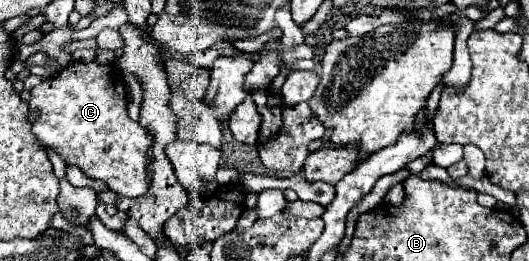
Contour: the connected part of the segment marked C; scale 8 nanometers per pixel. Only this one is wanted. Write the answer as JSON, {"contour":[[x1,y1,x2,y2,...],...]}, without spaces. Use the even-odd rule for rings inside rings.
{"contour":[[73,62,73,64,69,64,65,70,57,72,55,76,51,76,47,82,41,82,39,86,35,86,35,88,31,90,29,106,31,106,33,110,39,110,39,112,41,112,39,120,33,122,33,134,35,134,35,138,37,138,45,148,53,148,53,150,57,150,57,152,61,154,61,158,65,160,65,164,79,166,89,178,103,180,103,182,107,184,107,188,109,188,111,192,119,194,119,196,125,196,125,198,137,198,137,196,143,196,143,194,147,192,147,188,149,188,149,180,151,180,151,178,149,178,149,156,147,156,147,152,151,150,151,134,149,134,139,122,135,122,135,120,129,118,129,114,127,114,125,86,123,86,123,74,121,74,115,66,107,66,107,64,99,64,99,62,89,62,89,64,85,64,85,62]]}

